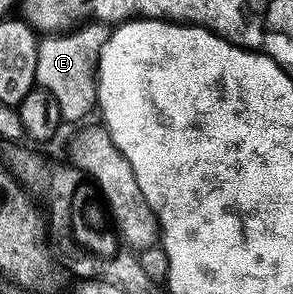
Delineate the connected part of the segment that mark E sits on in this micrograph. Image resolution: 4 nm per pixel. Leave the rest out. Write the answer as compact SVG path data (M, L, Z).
M99 21L67 35L49 34L38 41L36 56L36 83L51 92L59 102L64 121L77 122L96 107L97 89L95 69L99 52L107 42L110 29Z

